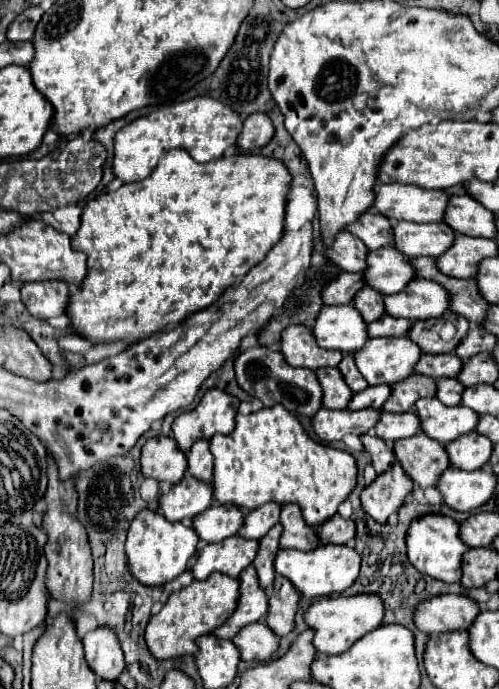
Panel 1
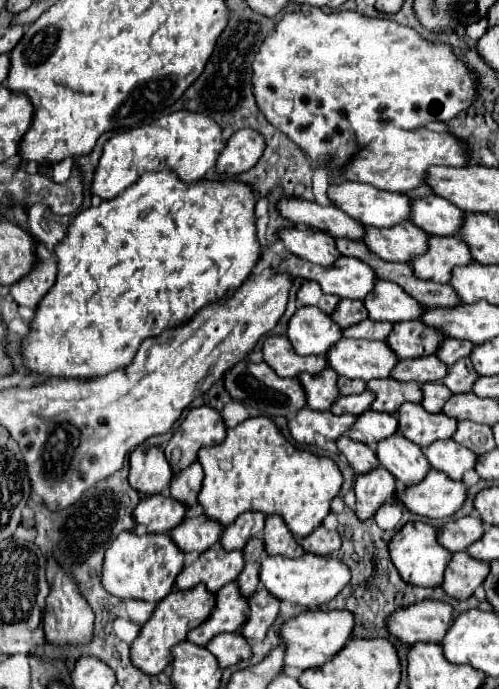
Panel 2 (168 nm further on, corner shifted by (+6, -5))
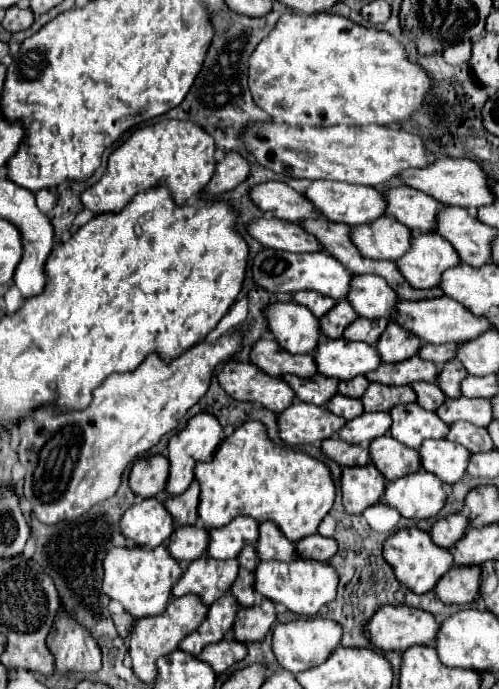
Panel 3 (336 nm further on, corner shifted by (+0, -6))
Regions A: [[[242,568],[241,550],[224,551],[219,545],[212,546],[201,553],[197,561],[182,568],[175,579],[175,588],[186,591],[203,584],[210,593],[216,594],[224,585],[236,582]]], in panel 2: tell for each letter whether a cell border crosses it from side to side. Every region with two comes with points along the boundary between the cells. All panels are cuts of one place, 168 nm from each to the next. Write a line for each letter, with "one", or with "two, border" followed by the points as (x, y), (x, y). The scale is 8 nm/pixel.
A: one

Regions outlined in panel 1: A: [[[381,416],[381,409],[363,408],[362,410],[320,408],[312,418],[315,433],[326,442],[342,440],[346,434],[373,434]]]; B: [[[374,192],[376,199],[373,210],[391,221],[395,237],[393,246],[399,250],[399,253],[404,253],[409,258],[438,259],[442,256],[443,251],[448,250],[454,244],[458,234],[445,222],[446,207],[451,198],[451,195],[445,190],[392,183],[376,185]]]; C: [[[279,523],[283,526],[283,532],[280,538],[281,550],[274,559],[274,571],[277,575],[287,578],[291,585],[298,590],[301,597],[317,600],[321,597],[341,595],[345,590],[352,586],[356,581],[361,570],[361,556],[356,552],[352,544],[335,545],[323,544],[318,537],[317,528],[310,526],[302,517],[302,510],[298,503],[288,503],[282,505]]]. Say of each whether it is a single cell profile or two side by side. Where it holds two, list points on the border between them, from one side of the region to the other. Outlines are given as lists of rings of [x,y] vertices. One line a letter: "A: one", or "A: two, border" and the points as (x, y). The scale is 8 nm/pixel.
A: one
B: two, border (391, 221), (418, 222), (444, 222)
C: two, border (321, 544), (308, 550), (295, 548), (281, 549)

